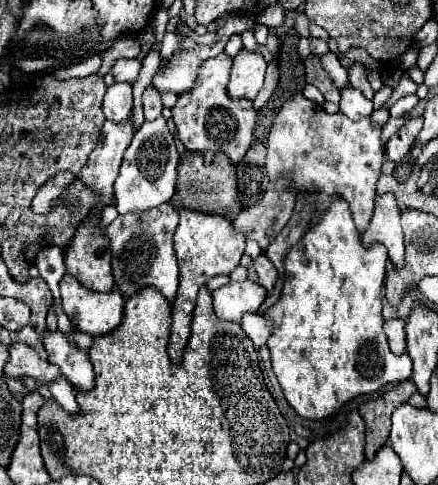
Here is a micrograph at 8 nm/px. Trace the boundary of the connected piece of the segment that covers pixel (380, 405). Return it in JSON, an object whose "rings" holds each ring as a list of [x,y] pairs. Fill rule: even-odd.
{"rings":[[[405,380],[397,386],[393,386],[385,396],[377,400],[363,402],[359,406],[359,414],[365,420],[367,426],[367,444],[365,444],[365,456],[367,460],[373,460],[381,446],[387,444],[389,430],[391,430],[391,414],[397,406],[405,404],[411,394],[417,392],[415,384],[411,380]]]}

